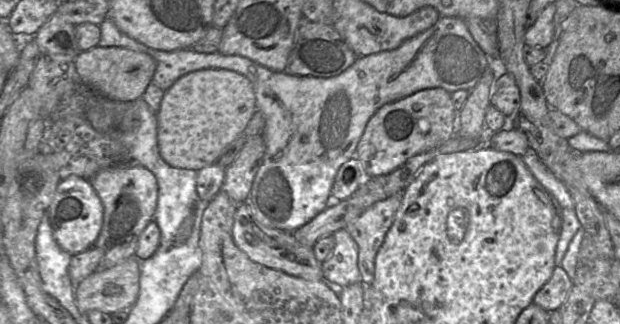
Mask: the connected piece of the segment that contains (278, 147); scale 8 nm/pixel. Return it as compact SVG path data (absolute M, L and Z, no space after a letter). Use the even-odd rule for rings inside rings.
M442 17L429 29L403 42L398 48L368 56L360 56L346 70L332 77L291 75L270 70L240 55L219 52L200 53L192 49L162 51L149 48L126 35L106 18L100 25L101 47L123 47L152 56L156 69L152 82L166 91L180 77L200 69L222 68L239 72L252 83L256 96L256 110L265 118L263 137L266 150L253 181L248 203L255 210L256 219L266 227L294 232L310 222L330 203L330 192L340 166L355 155L356 146L369 119L383 105L400 100L423 89L443 88L449 93L473 89L490 66L488 57L471 36L463 19Z

